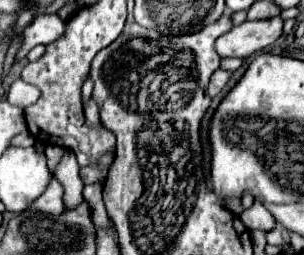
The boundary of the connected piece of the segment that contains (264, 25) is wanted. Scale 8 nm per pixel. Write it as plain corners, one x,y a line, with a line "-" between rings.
256,20
256,22
242,22
234,26
230,32
222,34
214,48
222,58
248,58
254,52
270,46
282,34
282,20

